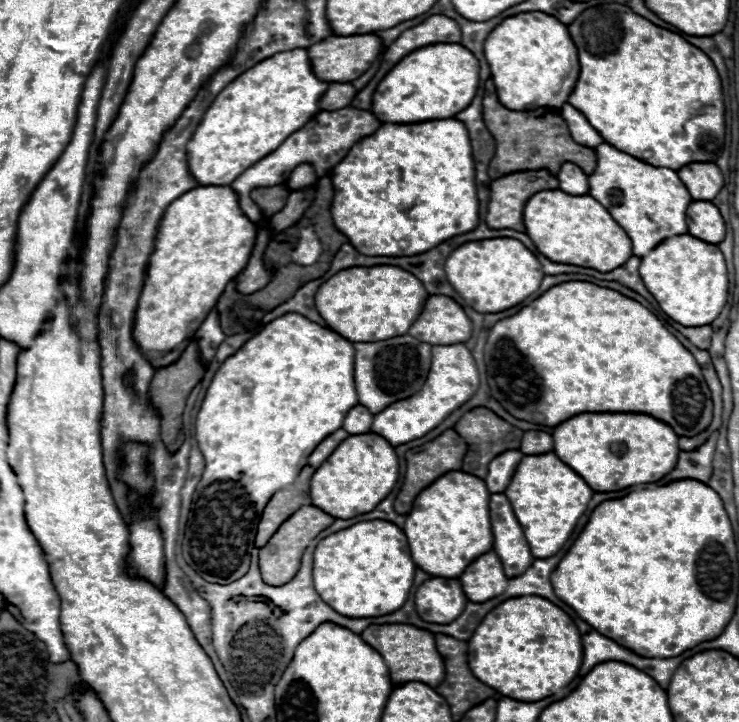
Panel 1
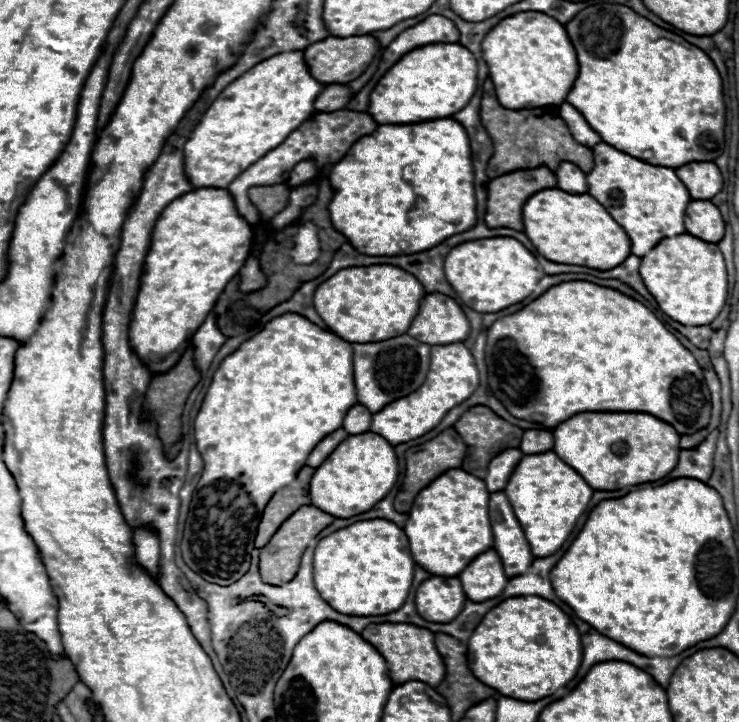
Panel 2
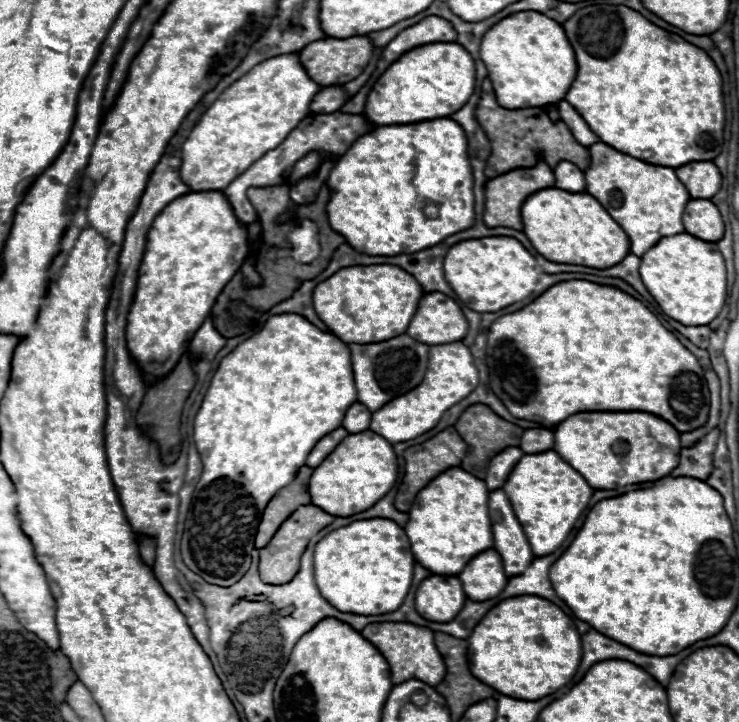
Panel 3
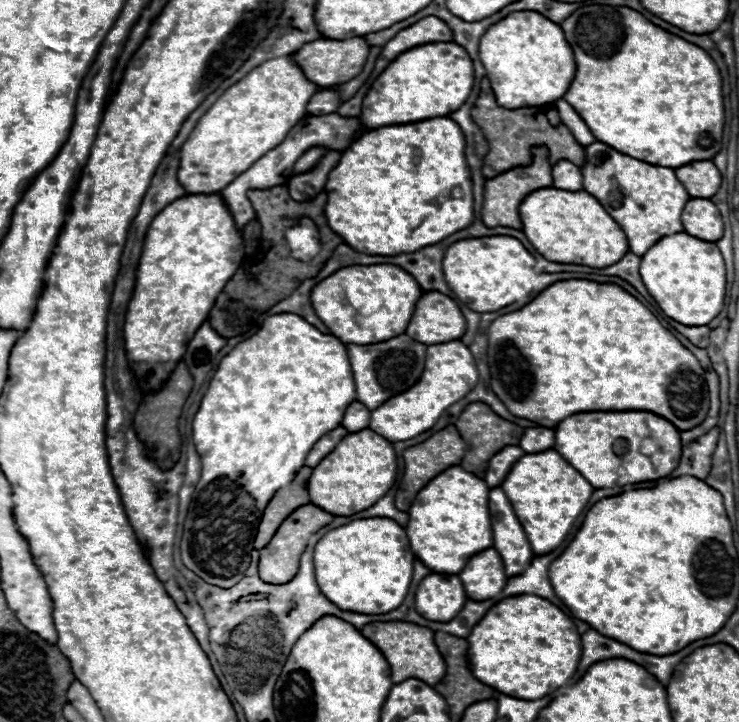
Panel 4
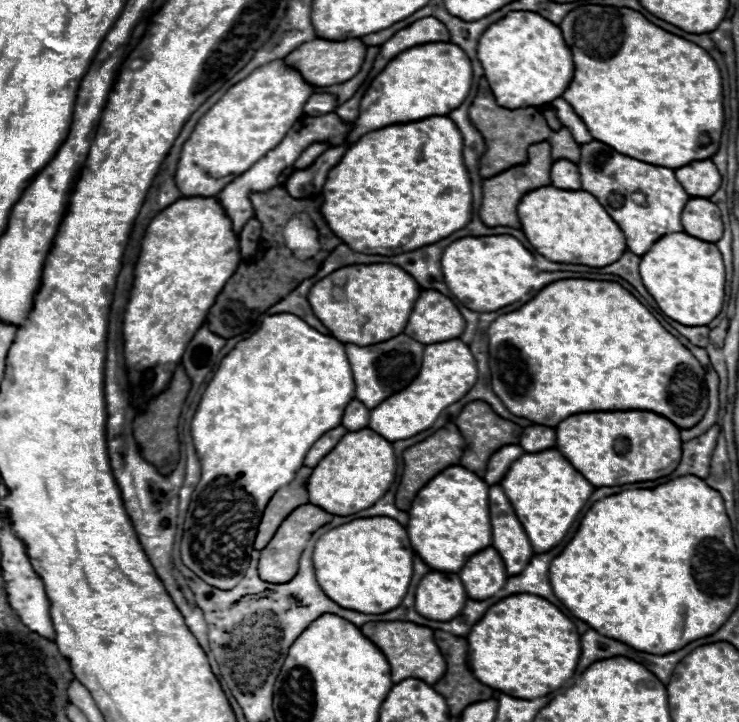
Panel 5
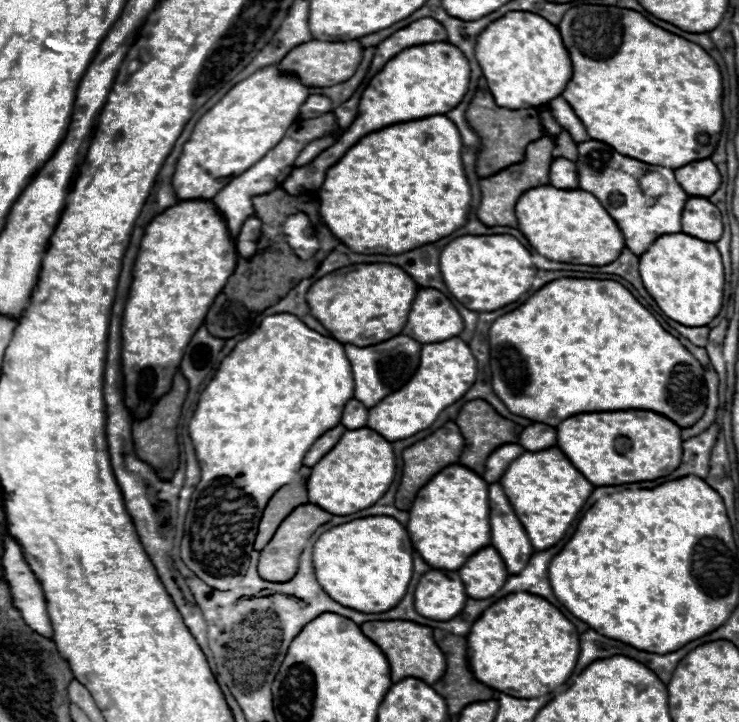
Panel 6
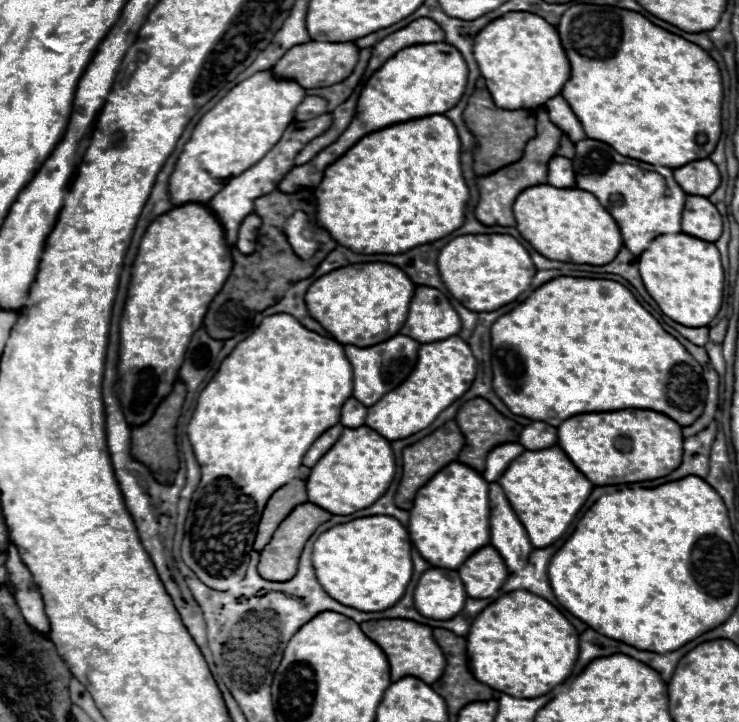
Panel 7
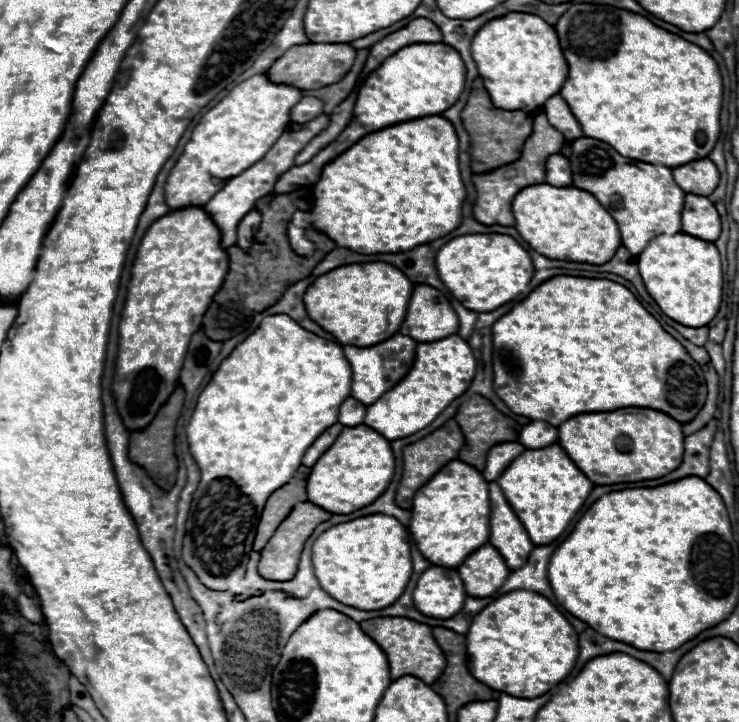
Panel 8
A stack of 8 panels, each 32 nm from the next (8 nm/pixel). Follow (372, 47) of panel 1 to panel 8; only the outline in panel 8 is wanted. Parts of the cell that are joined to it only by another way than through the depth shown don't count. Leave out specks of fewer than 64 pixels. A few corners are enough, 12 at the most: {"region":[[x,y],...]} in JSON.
{"region":[[350,44],[294,46],[268,68],[272,82],[316,90],[356,60]]}

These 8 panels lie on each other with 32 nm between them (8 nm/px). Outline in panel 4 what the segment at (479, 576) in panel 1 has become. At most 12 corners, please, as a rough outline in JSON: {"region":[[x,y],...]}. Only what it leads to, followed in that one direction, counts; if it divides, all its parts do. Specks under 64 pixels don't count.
{"region":[[484,550],[464,566],[468,598],[494,598],[508,580],[496,550]]}

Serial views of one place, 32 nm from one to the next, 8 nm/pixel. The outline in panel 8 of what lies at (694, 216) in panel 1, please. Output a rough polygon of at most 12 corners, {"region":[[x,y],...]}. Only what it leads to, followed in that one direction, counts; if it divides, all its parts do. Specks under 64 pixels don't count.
{"region":[[686,194],[682,232],[718,240],[722,220],[706,196]]}

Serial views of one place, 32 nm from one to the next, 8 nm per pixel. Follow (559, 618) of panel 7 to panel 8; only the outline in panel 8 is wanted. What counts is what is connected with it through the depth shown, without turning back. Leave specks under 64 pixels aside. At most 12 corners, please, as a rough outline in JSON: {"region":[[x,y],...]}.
{"region":[[514,590],[474,616],[468,670],[516,698],[572,672],[578,634]]}

